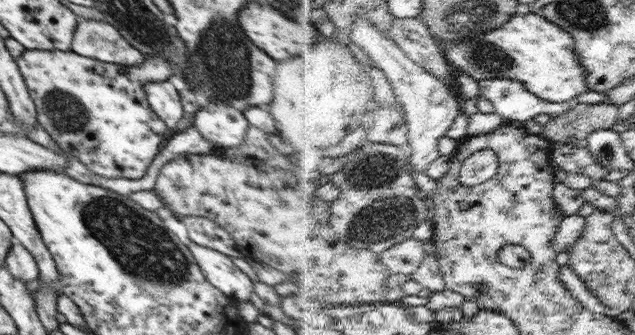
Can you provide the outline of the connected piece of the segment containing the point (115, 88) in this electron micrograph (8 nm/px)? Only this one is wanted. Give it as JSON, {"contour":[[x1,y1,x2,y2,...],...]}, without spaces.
{"contour":[[25,50,25,52,18,58,16,58,20,73,23,75,25,85,27,86,30,98,35,103,37,109,37,123,40,124,47,132,50,137,57,143,58,147,62,151,76,157,80,163,83,163,88,171,91,171,96,176,104,176,109,178,128,178,128,179,140,179,145,173,146,169,154,157,159,154,160,145,162,141,167,138,168,134,171,134,172,130,156,115,156,112,152,111,150,104,146,101,146,95,144,95,144,86,149,82,164,82,171,75,173,75,173,69,171,68,171,62,166,61,159,55,148,55,145,56,144,61,140,65,124,66,124,72,120,72,121,65,115,63,106,63,91,57,84,57,78,55,72,50]]}

